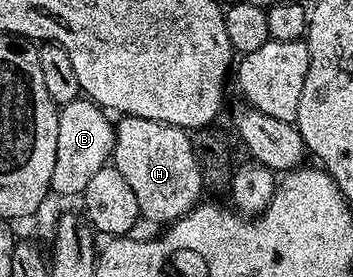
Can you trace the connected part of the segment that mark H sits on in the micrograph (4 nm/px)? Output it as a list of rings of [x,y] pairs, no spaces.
[[[123,116],[118,121],[114,123],[113,165],[117,172],[121,172],[121,176],[125,176],[129,188],[133,188],[140,215],[146,221],[148,218],[151,222],[170,224],[200,205],[205,193],[192,135],[180,126],[157,120]]]

